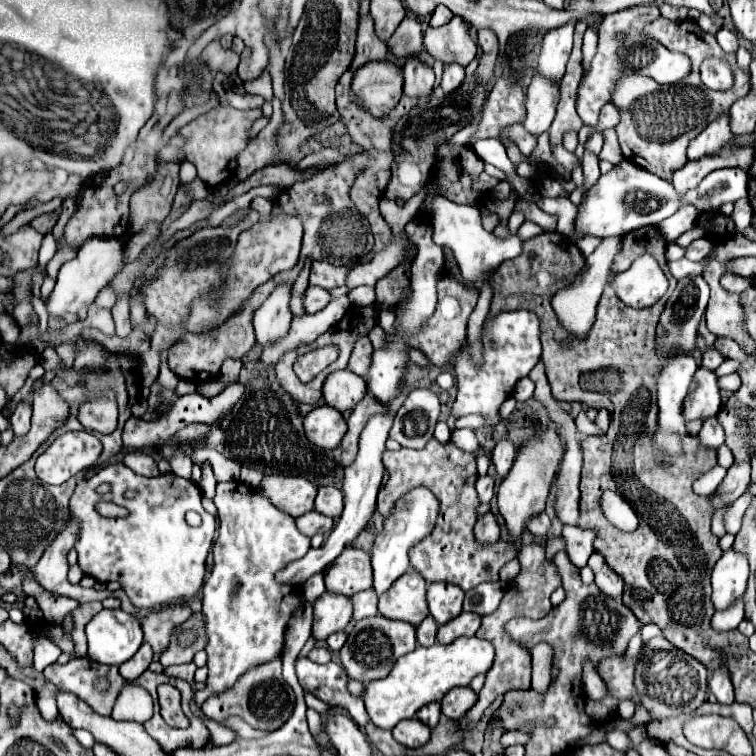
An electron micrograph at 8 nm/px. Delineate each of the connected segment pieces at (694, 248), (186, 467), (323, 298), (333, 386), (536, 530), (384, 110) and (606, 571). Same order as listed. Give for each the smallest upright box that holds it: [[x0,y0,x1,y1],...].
[[685,238,713,260],[169,448,193,478],[303,286,331,314],[323,370,367,412],[527,512,551,536],[351,62,403,118],[589,552,623,598]]

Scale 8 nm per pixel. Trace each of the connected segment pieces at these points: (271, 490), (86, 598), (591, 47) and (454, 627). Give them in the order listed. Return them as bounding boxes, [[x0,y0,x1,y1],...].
[[259,476,317,518],[33,516,103,604],[583,28,597,76],[437,612,481,644]]

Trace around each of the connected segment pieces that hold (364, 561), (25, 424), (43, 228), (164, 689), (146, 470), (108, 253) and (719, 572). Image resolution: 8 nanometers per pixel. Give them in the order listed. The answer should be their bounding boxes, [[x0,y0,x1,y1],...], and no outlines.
[[325,546,373,596],[11,400,31,436],[29,212,57,236],[157,684,189,728],[123,450,157,476],[49,236,125,318],[711,550,747,612]]

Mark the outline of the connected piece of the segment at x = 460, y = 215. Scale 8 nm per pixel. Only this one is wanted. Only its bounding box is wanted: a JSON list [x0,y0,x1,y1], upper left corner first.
[431,194,523,288]

